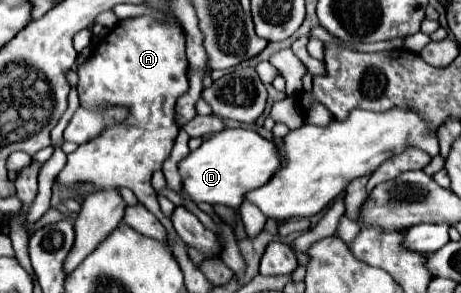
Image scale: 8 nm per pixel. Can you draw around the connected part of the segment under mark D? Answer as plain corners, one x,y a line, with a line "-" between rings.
224,129
206,139
196,151
190,151
178,165
186,195
194,203
226,205
238,209
244,193
264,185
280,167
274,145
250,129

